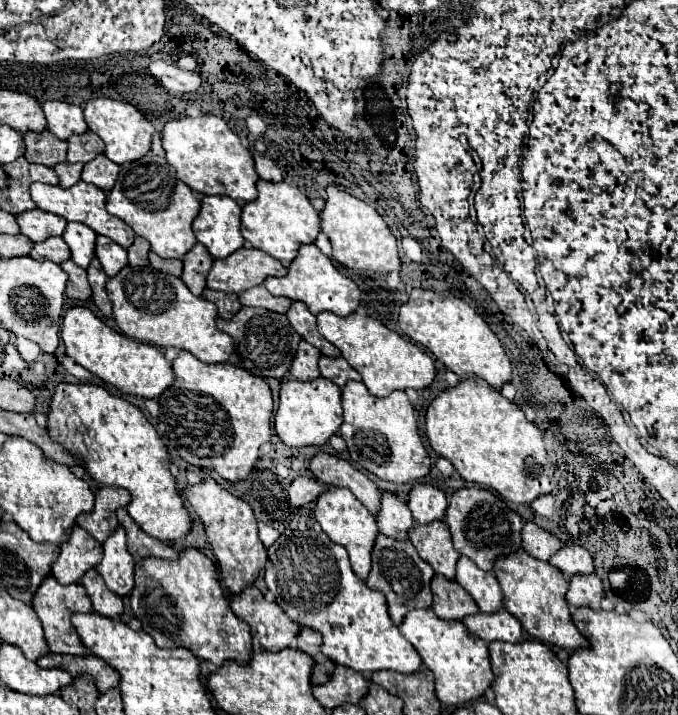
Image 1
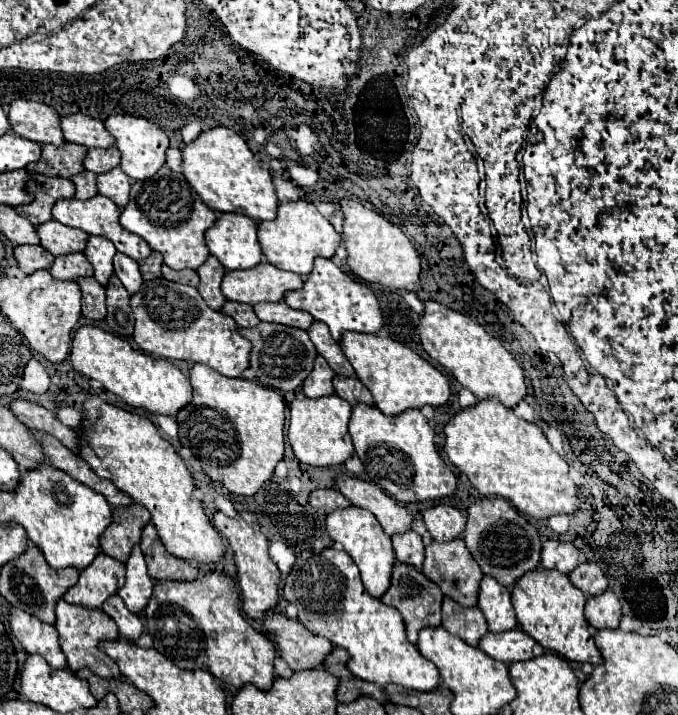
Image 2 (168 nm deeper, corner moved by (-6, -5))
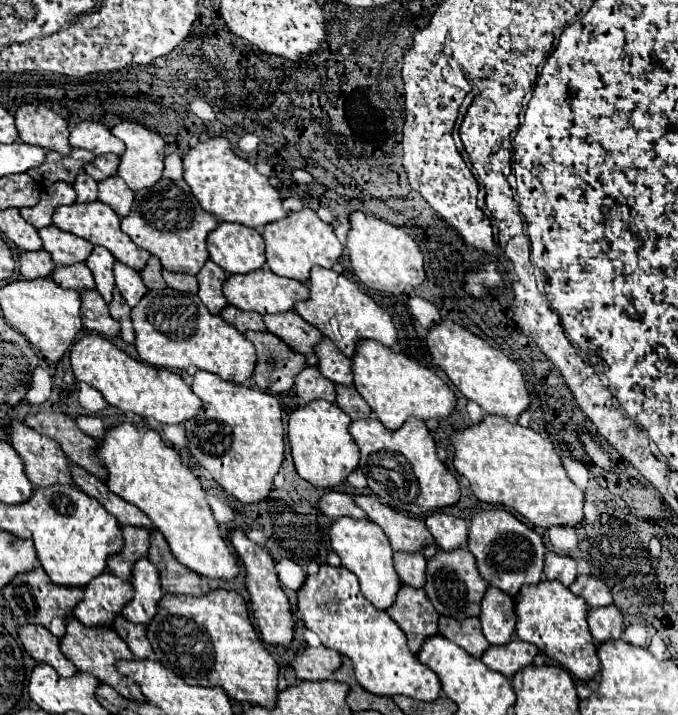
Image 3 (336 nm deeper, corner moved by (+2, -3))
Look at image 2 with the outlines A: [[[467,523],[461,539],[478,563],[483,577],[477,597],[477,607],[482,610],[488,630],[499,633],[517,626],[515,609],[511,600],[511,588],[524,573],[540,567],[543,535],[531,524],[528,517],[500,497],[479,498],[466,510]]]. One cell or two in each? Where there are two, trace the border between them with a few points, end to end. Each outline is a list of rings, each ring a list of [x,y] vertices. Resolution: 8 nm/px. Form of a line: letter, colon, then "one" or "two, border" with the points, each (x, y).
A: two, border (483, 575), (487, 574), (510, 588)

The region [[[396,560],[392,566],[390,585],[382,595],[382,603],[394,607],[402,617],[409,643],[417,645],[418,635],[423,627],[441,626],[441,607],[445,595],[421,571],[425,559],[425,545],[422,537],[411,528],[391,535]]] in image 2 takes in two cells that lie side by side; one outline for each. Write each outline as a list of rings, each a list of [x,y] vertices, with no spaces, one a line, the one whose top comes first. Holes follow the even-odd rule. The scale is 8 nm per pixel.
[[[411,528],[391,535],[392,546],[396,560],[409,563],[409,566],[421,569],[425,559],[425,545],[422,537]]]
[[[400,560],[394,562],[390,585],[381,598],[382,603],[394,607],[399,612],[408,641],[414,645],[417,645],[418,635],[423,627],[441,626],[441,607],[444,599],[442,591],[422,573],[421,569],[409,566],[409,563],[401,563]]]

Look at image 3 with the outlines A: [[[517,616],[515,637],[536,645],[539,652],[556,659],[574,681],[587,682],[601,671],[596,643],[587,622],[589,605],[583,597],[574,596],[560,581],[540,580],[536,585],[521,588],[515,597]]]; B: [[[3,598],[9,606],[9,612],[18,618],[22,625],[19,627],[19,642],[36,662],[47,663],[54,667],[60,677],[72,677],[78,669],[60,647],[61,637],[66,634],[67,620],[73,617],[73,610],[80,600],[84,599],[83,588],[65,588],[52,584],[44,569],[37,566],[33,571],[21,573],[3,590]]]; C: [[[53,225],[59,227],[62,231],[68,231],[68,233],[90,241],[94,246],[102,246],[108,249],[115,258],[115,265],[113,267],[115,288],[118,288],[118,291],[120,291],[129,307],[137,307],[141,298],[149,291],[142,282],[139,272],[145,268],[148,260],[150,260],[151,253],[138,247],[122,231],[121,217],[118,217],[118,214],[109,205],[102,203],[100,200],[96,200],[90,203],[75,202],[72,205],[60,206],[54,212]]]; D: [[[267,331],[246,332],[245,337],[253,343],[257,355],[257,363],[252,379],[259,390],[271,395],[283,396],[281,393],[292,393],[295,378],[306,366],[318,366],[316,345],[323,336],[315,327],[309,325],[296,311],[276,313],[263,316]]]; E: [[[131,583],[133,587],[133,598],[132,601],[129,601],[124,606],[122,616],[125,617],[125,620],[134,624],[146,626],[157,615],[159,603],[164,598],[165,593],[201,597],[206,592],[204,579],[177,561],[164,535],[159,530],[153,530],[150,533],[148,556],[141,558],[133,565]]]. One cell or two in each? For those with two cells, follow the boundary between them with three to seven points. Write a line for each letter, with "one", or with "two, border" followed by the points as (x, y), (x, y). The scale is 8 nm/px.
A: one
B: two, border (22, 623), (43, 625), (60, 638)
C: two, border (115, 260), (120, 260), (128, 267), (139, 271)
D: two, border (267, 331), (275, 334), (292, 350), (301, 354), (305, 358), (307, 365)
E: two, border (146, 558), (157, 569), (161, 588), (165, 592)

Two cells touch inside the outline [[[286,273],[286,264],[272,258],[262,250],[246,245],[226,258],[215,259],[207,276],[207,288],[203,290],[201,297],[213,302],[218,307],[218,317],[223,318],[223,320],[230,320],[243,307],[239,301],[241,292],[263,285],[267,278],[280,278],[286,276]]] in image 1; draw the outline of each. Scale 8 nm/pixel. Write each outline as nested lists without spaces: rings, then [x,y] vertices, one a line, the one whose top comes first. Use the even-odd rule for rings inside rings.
[[[246,245],[226,258],[215,259],[207,276],[207,287],[209,290],[241,294],[241,292],[263,285],[267,278],[280,278],[286,276],[286,273],[286,264],[272,258],[262,250]]]
[[[207,287],[203,290],[201,297],[213,302],[218,307],[218,317],[223,318],[223,320],[230,320],[243,307],[239,301],[239,294],[236,293],[209,290]]]

